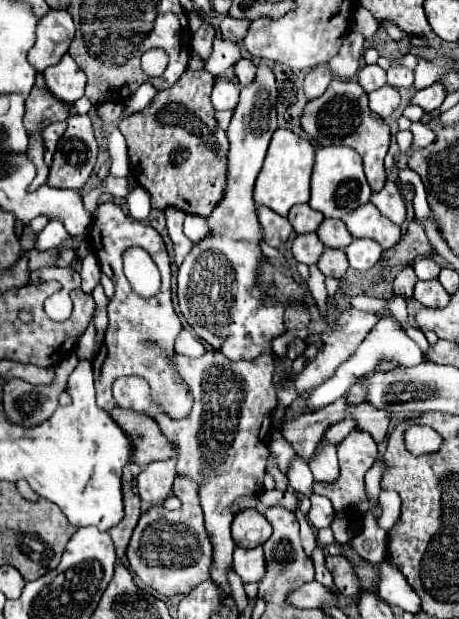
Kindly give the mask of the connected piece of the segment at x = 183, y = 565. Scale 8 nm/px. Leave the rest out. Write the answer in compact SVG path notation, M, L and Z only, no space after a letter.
M176 475L174 495L182 501L182 507L178 511L166 511L164 507L154 505L144 511L126 549L128 565L140 583L166 597L190 593L202 581L210 579L212 567L212 545L204 527L198 485L190 477Z

